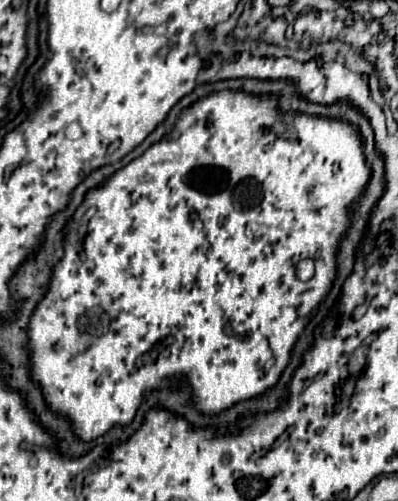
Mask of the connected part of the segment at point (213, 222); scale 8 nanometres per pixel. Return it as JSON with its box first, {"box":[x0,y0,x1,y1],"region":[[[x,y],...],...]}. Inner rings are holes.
{"box":[29,91,369,441],"region":[[[227,91],[213,93],[205,97],[205,103],[199,101],[191,109],[183,111],[173,133],[165,141],[149,147],[139,159],[135,159],[111,179],[107,179],[103,187],[89,191],[87,199],[75,213],[75,217],[85,217],[85,213],[93,213],[87,237],[83,241],[83,251],[75,251],[73,247],[65,251],[63,259],[55,265],[55,279],[49,285],[45,299],[39,303],[37,311],[29,321],[33,377],[37,383],[41,383],[49,405],[57,413],[63,413],[73,421],[73,427],[83,441],[91,441],[103,435],[113,425],[129,423],[143,395],[153,387],[165,385],[169,377],[189,377],[189,383],[195,393],[195,405],[203,413],[217,413],[221,409],[227,409],[231,401],[249,399],[271,389],[283,373],[299,333],[303,331],[310,317],[317,313],[318,309],[313,311],[313,307],[331,287],[331,281],[335,277],[337,239],[345,231],[347,213],[353,205],[353,199],[365,187],[367,179],[369,167],[361,153],[359,135],[347,123],[319,119],[311,115],[283,115],[277,109],[277,103],[273,103],[273,99],[229,97]],[[303,259],[315,261],[315,275],[309,281],[299,281],[295,273],[297,263]]]}

